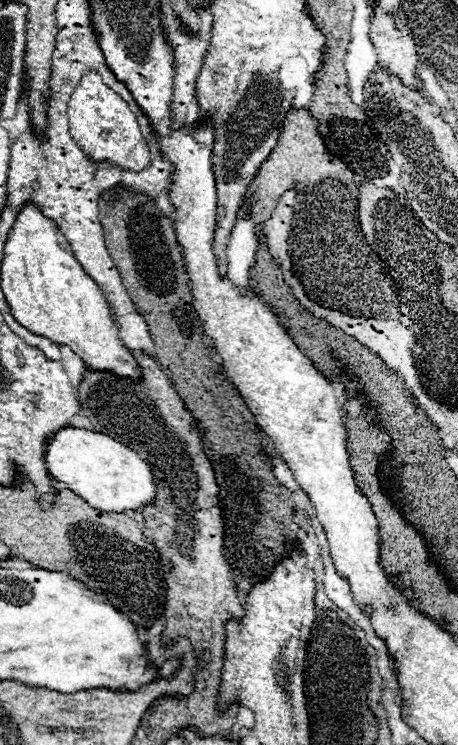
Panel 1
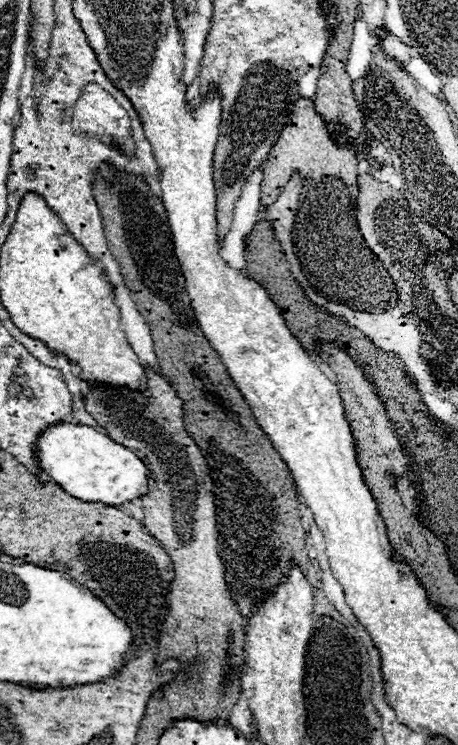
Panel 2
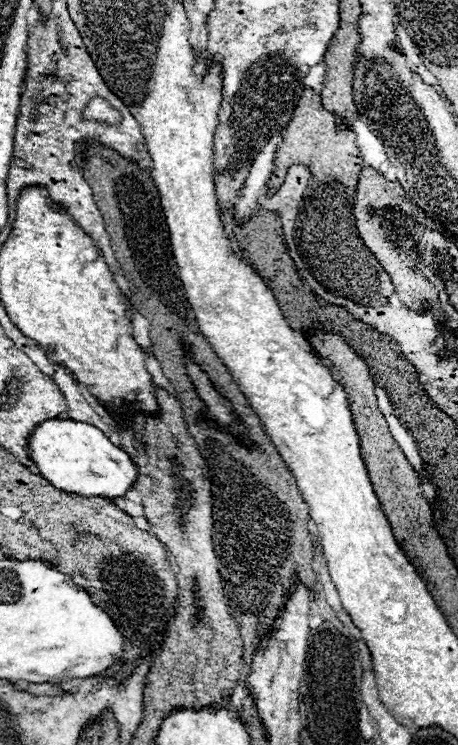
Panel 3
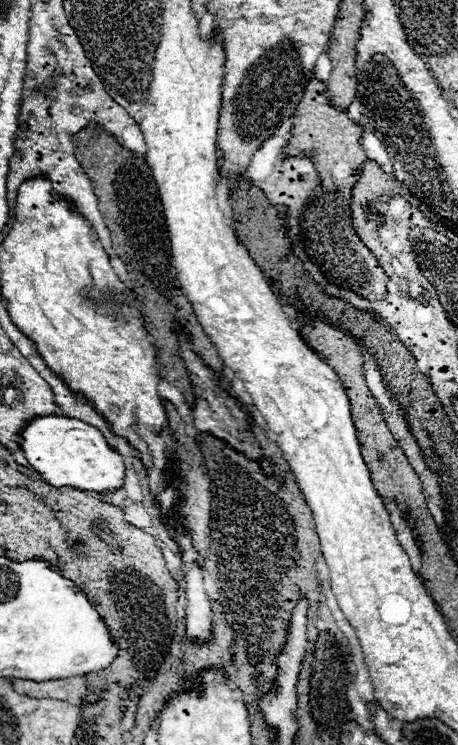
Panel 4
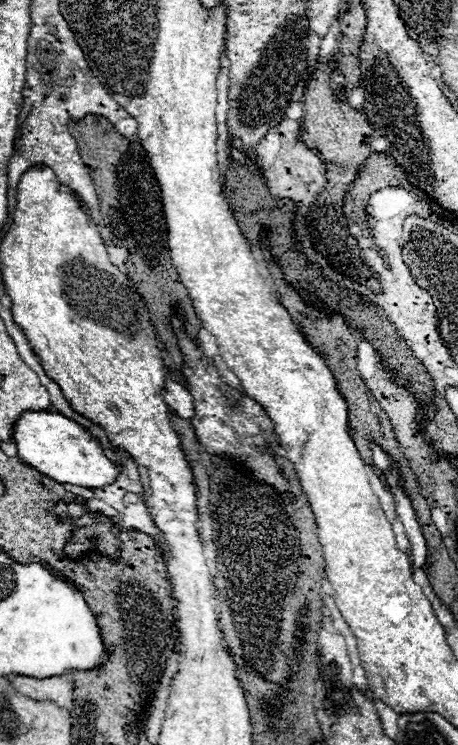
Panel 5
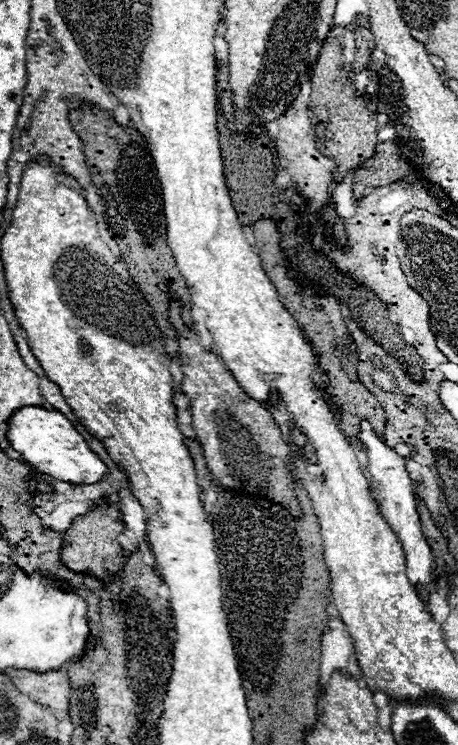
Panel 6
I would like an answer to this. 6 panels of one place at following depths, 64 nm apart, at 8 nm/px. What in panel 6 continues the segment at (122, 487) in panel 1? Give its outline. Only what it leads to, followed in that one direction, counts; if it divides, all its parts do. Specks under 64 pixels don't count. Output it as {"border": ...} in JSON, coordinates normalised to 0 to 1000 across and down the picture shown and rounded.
{"border":[[[48,545],[39,548],[17,566],[13,588],[22,599],[48,609],[48,617],[79,628],[92,636],[118,639],[122,644],[153,650],[205,650],[214,647],[231,626],[223,617],[192,601],[179,583],[162,574],[162,569],[127,550],[100,550],[92,545]]]}

